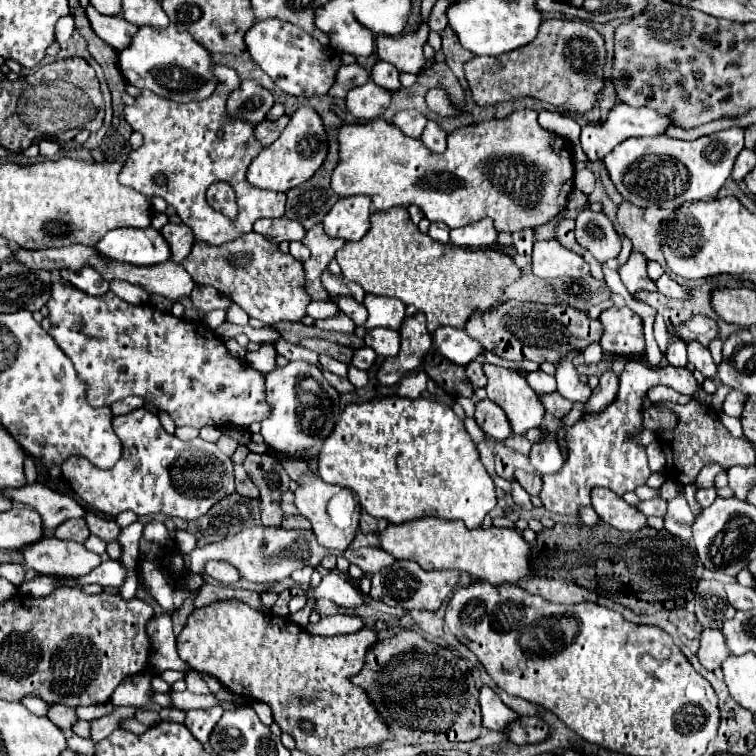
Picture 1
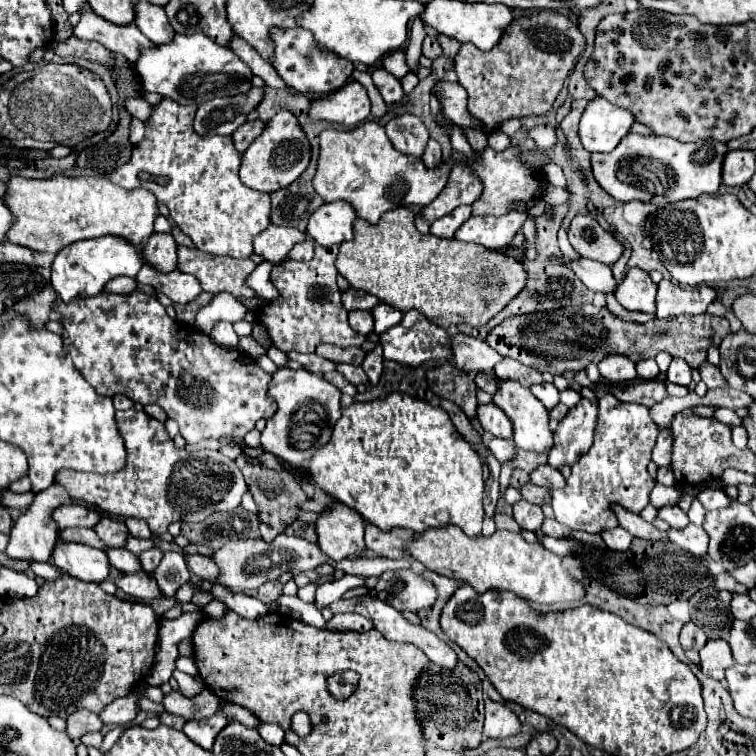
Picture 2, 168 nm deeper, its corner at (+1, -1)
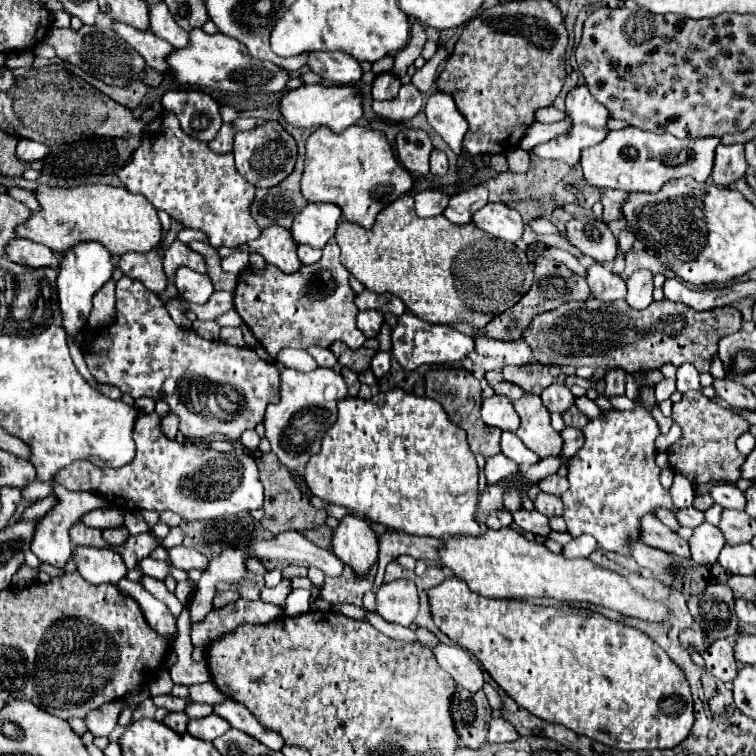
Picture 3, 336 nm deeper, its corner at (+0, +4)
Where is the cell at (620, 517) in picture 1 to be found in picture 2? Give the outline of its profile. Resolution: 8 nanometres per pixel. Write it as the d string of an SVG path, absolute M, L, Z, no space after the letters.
M613 505L613 511L619 519L619 525L623 529L627 529L633 537L641 537L641 539L663 539L661 531L655 529L651 523L647 523L641 515L635 515L635 513L629 513L629 509L621 509L621 505Z

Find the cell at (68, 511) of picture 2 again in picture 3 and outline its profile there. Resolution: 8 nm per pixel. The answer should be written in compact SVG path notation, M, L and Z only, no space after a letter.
M118 508L92 510L92 512L88 512L88 514L82 516L82 522L84 522L86 526L100 528L100 530L106 530L106 528L118 528L118 526L124 526L124 512L118 510Z

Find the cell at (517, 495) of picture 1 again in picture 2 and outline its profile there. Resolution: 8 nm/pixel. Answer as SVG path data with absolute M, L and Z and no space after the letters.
M521 499L513 505L513 517L521 529L529 529L529 531L537 531L545 519L541 507L537 507L525 499Z

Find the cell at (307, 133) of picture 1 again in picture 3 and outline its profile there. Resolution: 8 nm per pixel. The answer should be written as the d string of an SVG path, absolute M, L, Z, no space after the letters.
M266 122L260 128L238 132L234 136L234 150L232 150L232 154L236 158L238 172L252 186L260 186L260 180L262 180L262 188L272 188L272 186L280 184L294 170L296 140L278 122Z

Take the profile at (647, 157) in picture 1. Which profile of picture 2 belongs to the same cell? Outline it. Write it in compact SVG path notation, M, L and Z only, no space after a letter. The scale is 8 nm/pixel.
M627 135L617 149L609 153L593 153L591 167L599 185L617 201L645 201L653 205L675 203L683 199L695 199L701 195L713 195L721 187L721 169L727 153L723 141L695 141L683 143L673 137L657 135Z

